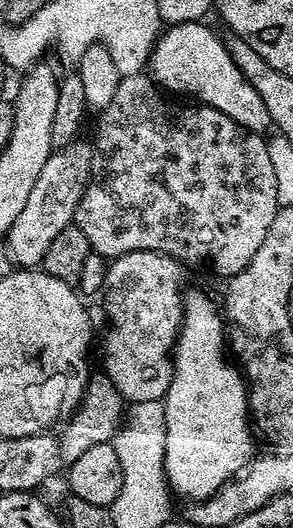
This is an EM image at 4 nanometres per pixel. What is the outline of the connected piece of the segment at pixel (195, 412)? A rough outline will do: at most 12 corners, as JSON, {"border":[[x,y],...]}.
{"border":[[186,292],[167,482],[217,494],[252,462],[220,304]]}

